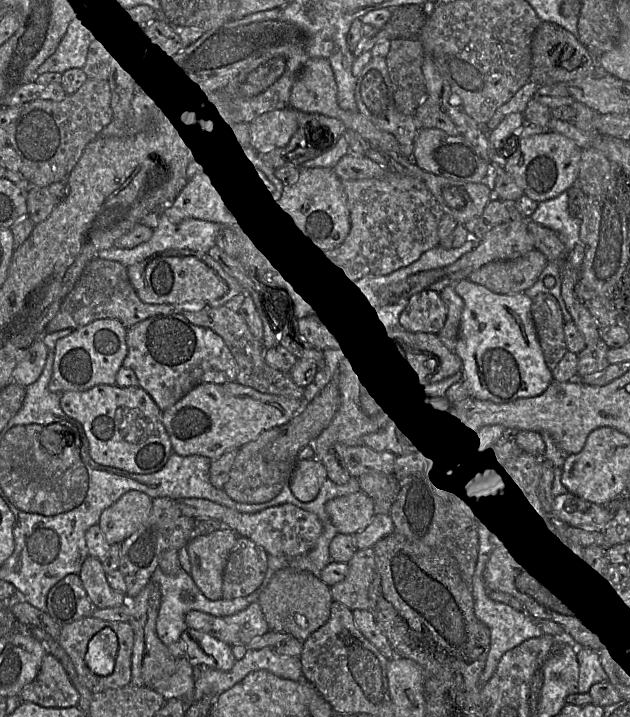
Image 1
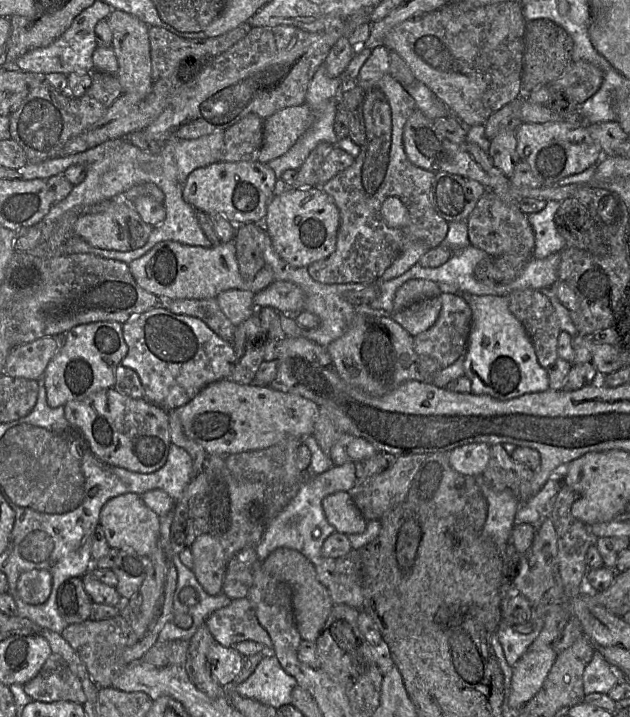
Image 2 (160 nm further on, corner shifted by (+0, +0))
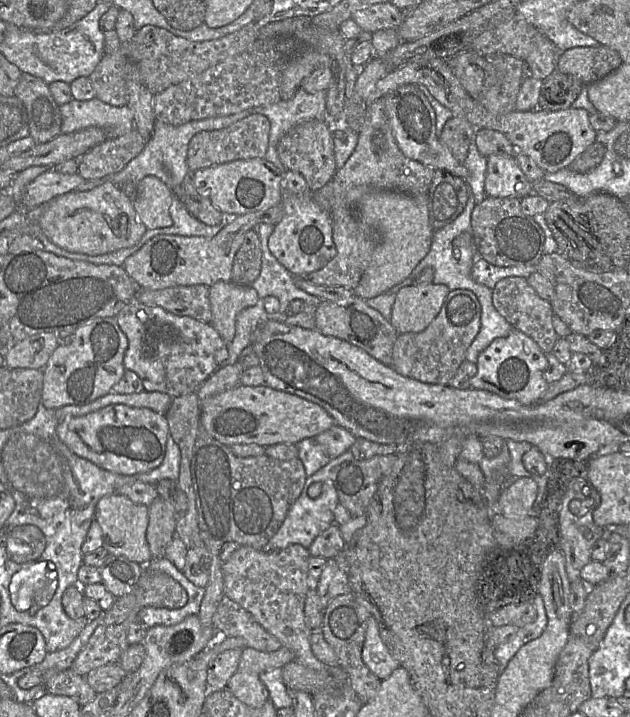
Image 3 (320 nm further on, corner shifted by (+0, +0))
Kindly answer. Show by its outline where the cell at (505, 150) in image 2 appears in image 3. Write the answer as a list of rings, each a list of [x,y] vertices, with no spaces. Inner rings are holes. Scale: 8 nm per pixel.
[[[492,154],[487,157],[486,196],[522,199],[534,192],[534,184],[521,170],[516,155]]]

